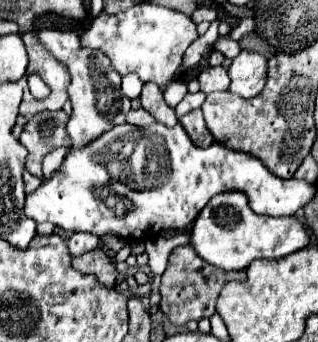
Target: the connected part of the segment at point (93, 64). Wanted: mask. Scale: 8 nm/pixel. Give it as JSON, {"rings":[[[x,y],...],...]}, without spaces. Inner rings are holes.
{"rings":[[[37,30],[35,36],[39,42],[49,48],[49,52],[67,66],[71,74],[69,84],[69,100],[73,104],[73,114],[67,122],[67,136],[71,138],[71,148],[83,148],[97,140],[101,134],[111,130],[117,124],[125,122],[127,112],[131,110],[131,102],[121,92],[121,78],[111,66],[111,60],[89,48],[81,48],[79,38],[75,32],[63,32],[63,30]]]}

